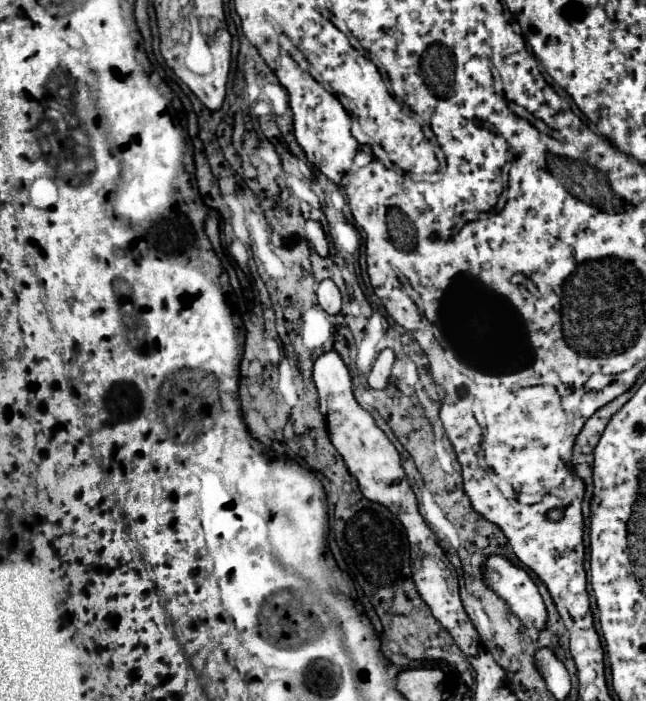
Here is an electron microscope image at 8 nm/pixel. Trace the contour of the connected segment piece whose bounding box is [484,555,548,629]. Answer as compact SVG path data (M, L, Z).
M492 555L486 559L484 581L508 603L508 607L518 615L522 625L546 629L548 613L542 595L524 569L512 565L500 555Z

